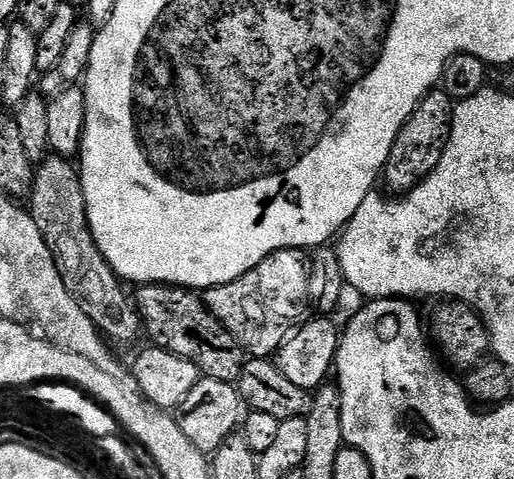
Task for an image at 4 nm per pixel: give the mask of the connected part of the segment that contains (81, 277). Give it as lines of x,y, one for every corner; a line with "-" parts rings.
61,154
47,156
36,168
33,191
28,198
28,210
52,254
56,269
76,299
81,309
107,339
118,343
130,343
141,334
141,314
126,295
126,288
114,269
104,259
95,245
87,221
87,205
84,199
81,172

